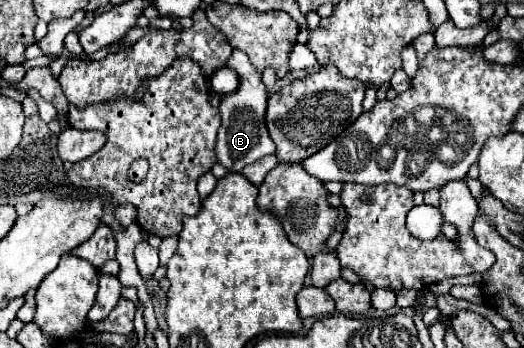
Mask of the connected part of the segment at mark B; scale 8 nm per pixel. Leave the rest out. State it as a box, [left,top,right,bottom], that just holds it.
[217,49,275,173]

